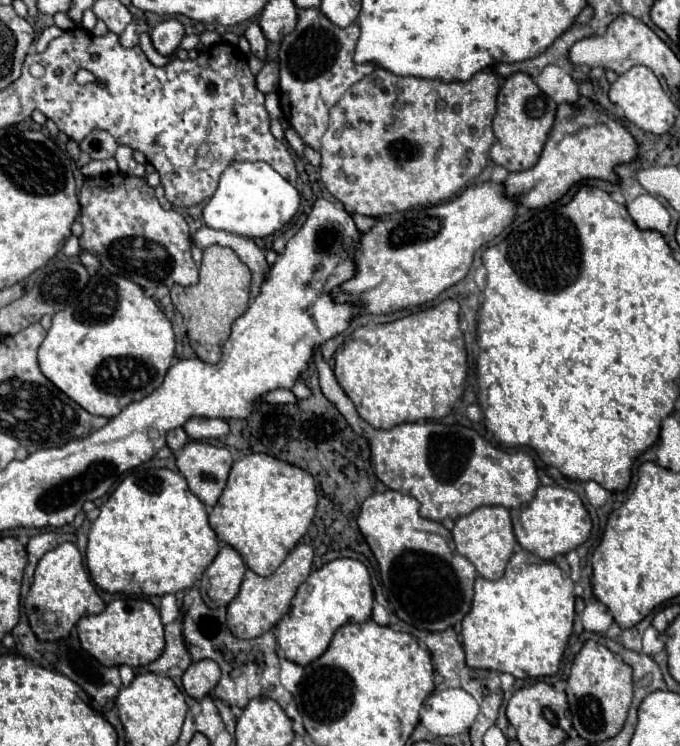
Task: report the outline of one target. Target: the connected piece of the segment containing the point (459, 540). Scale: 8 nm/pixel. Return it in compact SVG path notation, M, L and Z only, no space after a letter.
M481 506L473 510L471 514L457 518L455 526L451 530L455 548L461 556L465 556L477 572L487 580L499 580L505 572L505 566L513 554L515 548L515 536L511 528L511 516L509 510L503 506Z

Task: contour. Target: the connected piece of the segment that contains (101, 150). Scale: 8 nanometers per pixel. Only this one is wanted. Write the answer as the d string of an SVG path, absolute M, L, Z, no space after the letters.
M95 130L91 132L81 144L81 150L85 150L93 160L107 160L107 158L113 158L115 156L115 150L117 150L117 142L113 140L113 136L109 132L103 132L103 130Z

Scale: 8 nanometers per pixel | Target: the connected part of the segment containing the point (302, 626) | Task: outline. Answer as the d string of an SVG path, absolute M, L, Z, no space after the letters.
M353 558L333 560L311 572L299 586L295 598L291 600L291 610L277 624L277 644L287 660L307 666L327 650L339 626L349 622L365 622L371 616L371 608L373 590L367 568Z

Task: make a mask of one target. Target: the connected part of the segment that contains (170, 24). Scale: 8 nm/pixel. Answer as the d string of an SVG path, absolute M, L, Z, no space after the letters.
M171 18L171 20L163 20L159 22L153 30L151 30L151 40L153 40L153 46L159 54L163 56L171 56L177 46L181 44L185 36L185 28L179 20Z

